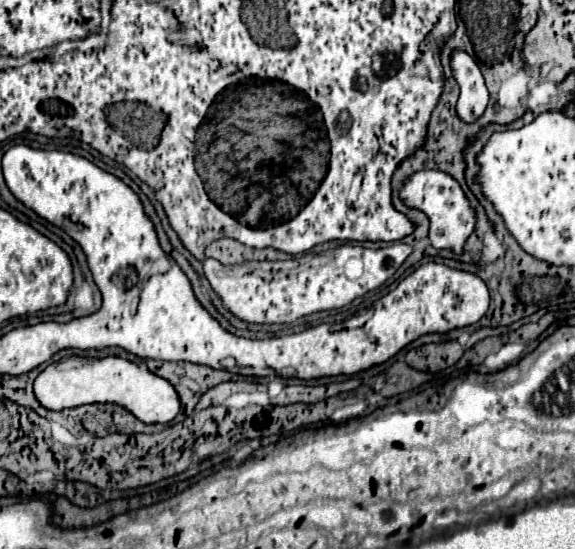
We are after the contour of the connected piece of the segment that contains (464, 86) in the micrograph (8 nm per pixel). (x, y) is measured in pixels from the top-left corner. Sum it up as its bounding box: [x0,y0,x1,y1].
[452,52,488,122]

